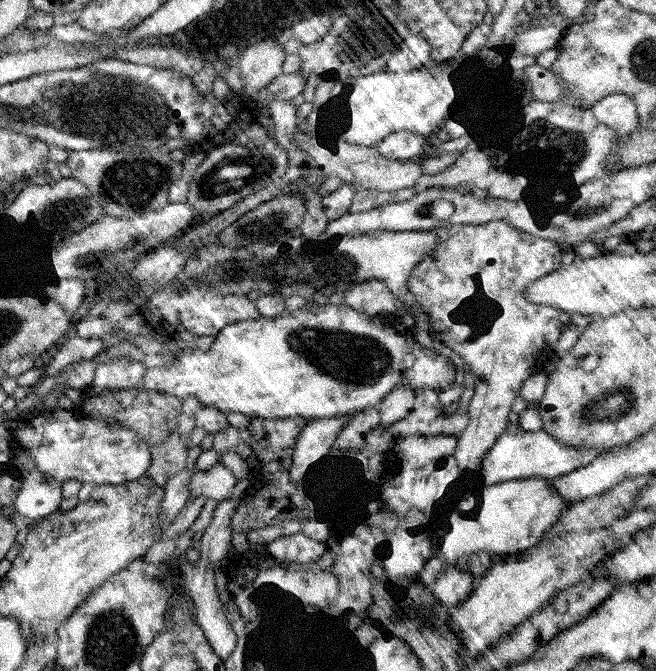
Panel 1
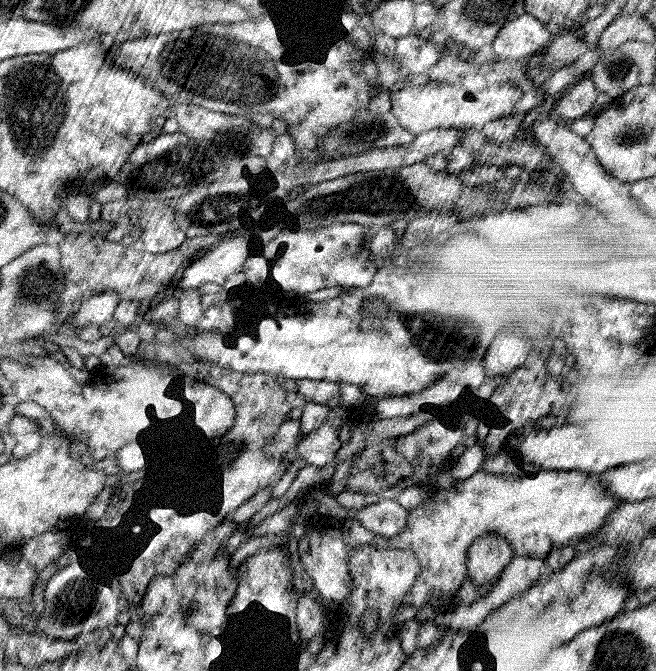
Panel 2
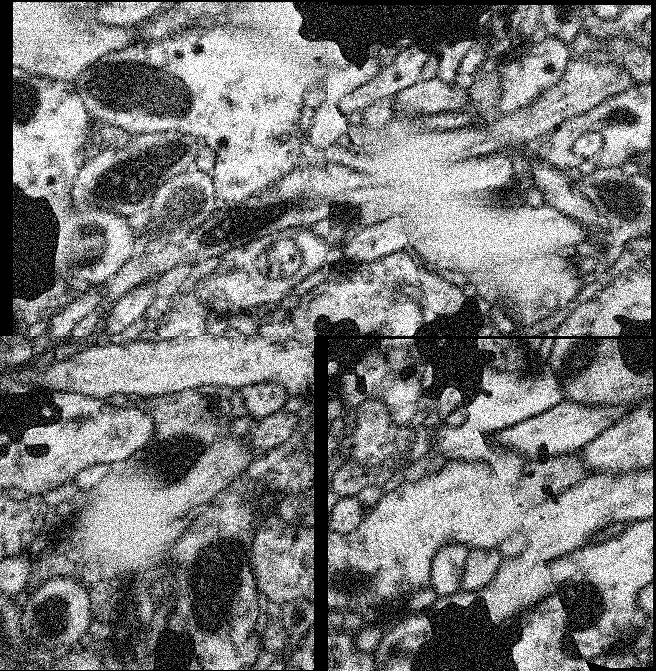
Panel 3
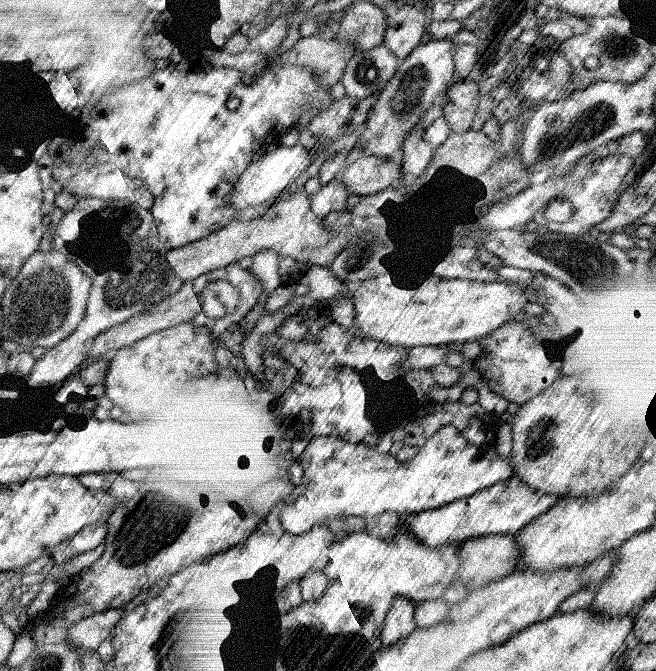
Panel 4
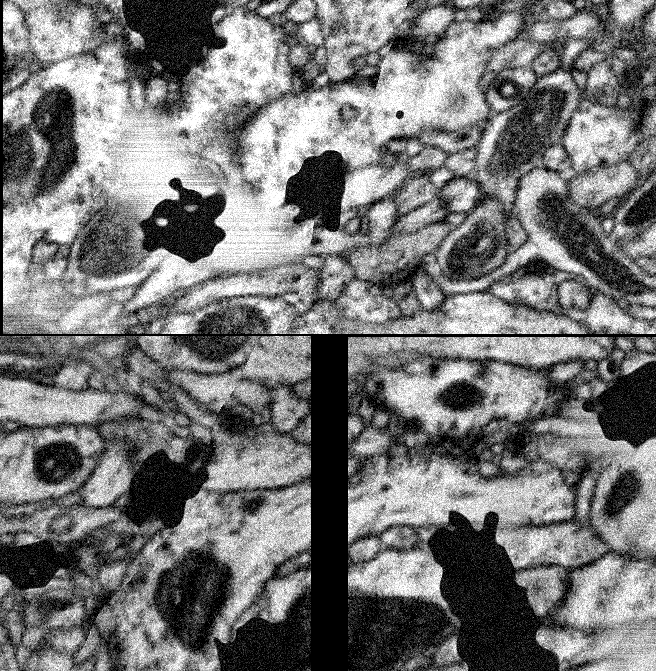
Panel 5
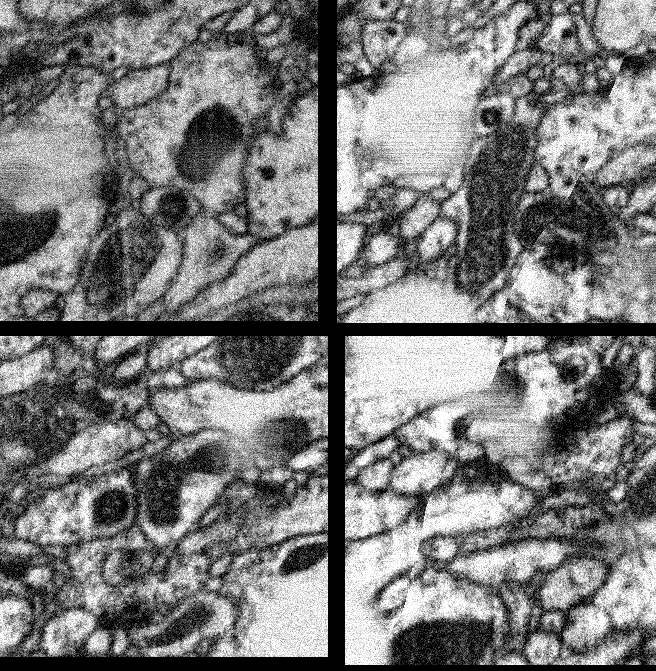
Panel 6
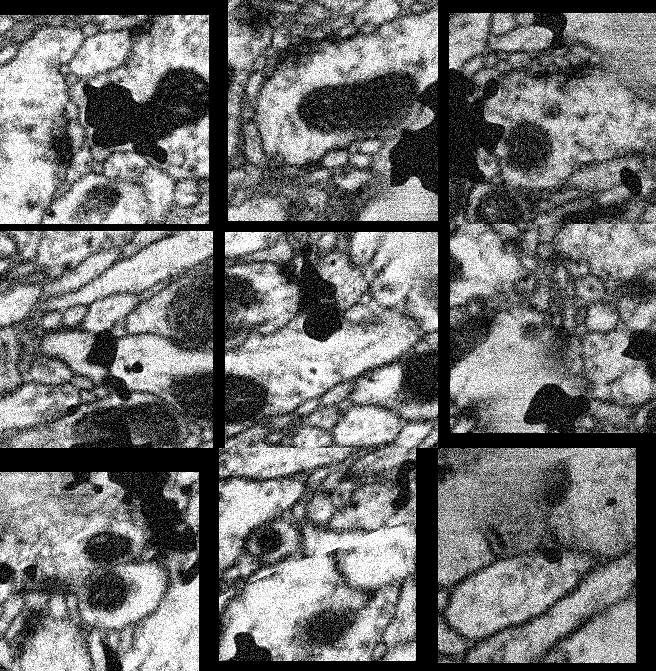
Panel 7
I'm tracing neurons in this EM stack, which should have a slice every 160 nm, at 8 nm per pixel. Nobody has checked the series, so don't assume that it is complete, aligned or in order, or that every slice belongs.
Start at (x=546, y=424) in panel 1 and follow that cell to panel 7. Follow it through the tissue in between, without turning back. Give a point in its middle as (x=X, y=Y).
(x=600, y=493)

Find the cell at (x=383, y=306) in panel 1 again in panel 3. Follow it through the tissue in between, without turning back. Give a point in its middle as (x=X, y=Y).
(x=374, y=242)

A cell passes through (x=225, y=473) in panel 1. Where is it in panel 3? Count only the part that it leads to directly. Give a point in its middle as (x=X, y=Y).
(x=274, y=430)

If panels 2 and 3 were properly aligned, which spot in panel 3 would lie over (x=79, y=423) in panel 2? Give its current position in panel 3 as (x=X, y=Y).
(x=13, y=458)

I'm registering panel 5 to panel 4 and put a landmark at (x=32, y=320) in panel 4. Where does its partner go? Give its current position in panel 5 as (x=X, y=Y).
(x=104, y=270)

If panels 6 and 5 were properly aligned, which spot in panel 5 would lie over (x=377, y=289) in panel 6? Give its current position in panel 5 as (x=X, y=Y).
(x=373, y=246)

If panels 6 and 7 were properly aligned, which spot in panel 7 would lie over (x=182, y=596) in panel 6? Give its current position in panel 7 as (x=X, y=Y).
(x=96, y=572)

